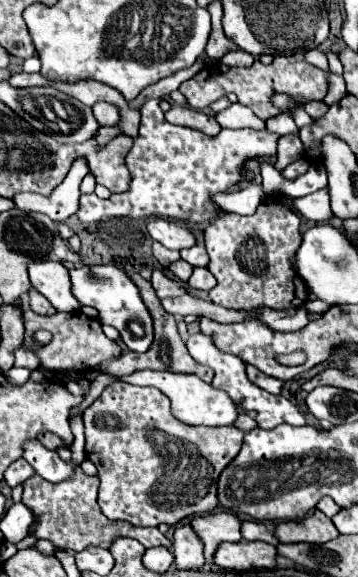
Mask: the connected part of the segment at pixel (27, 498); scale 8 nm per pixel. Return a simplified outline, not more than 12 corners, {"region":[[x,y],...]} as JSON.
{"region":[[31,476],[23,502],[35,538],[81,552],[117,536],[171,548],[159,528],[109,520],[99,476],[59,484]]}

